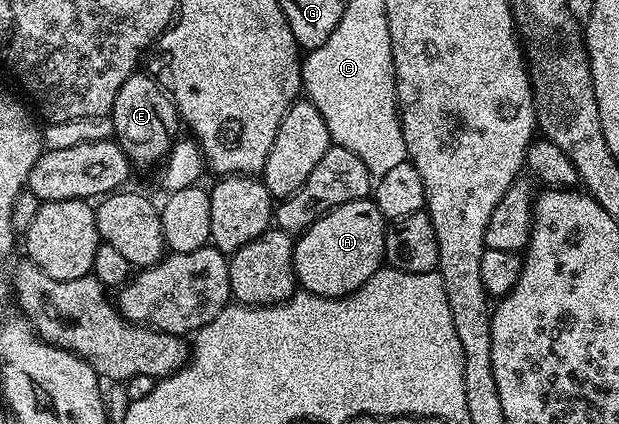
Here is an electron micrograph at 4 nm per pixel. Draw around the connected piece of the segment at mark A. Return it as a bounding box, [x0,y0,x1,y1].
[294,198,387,298]

